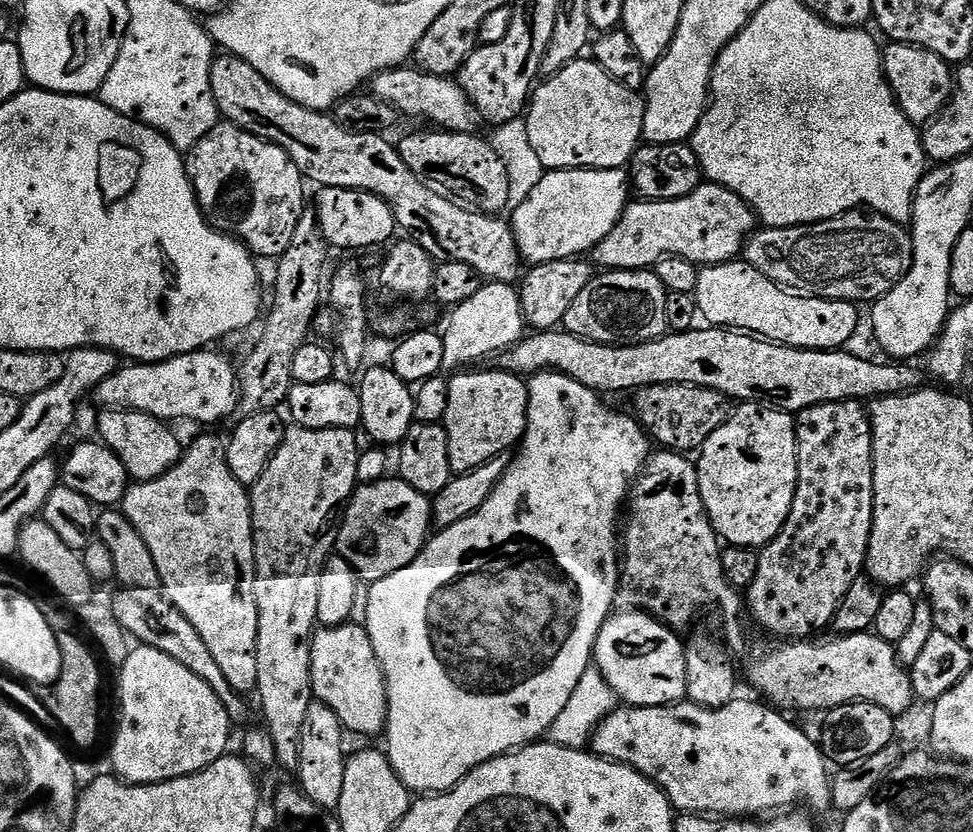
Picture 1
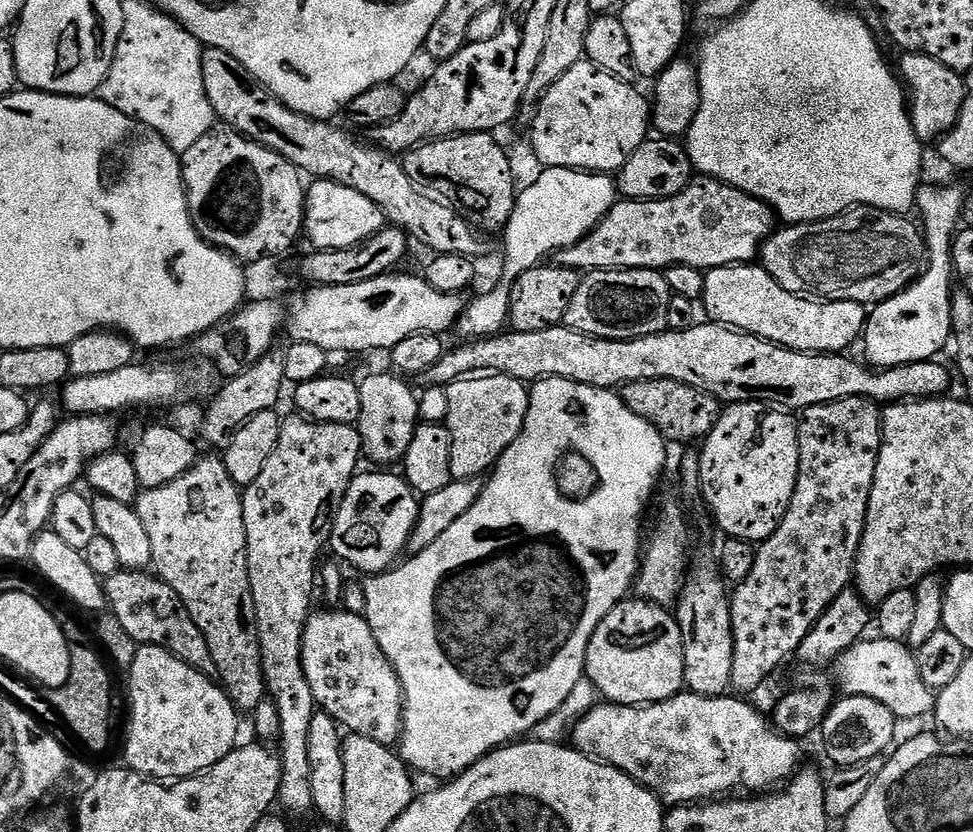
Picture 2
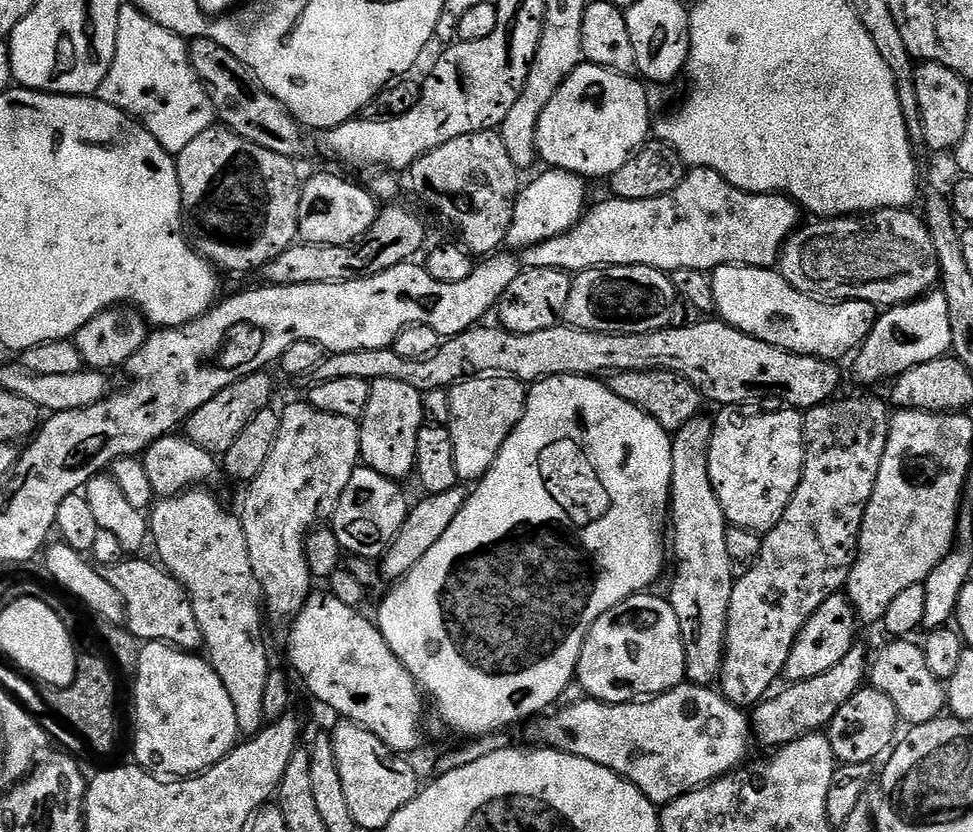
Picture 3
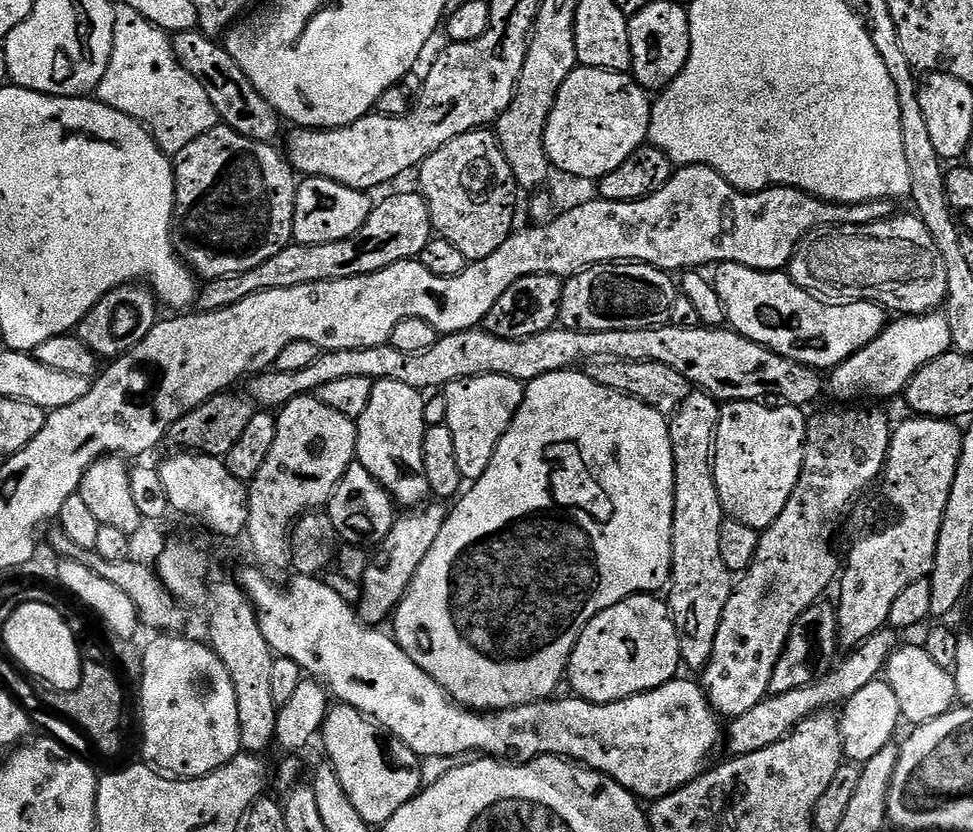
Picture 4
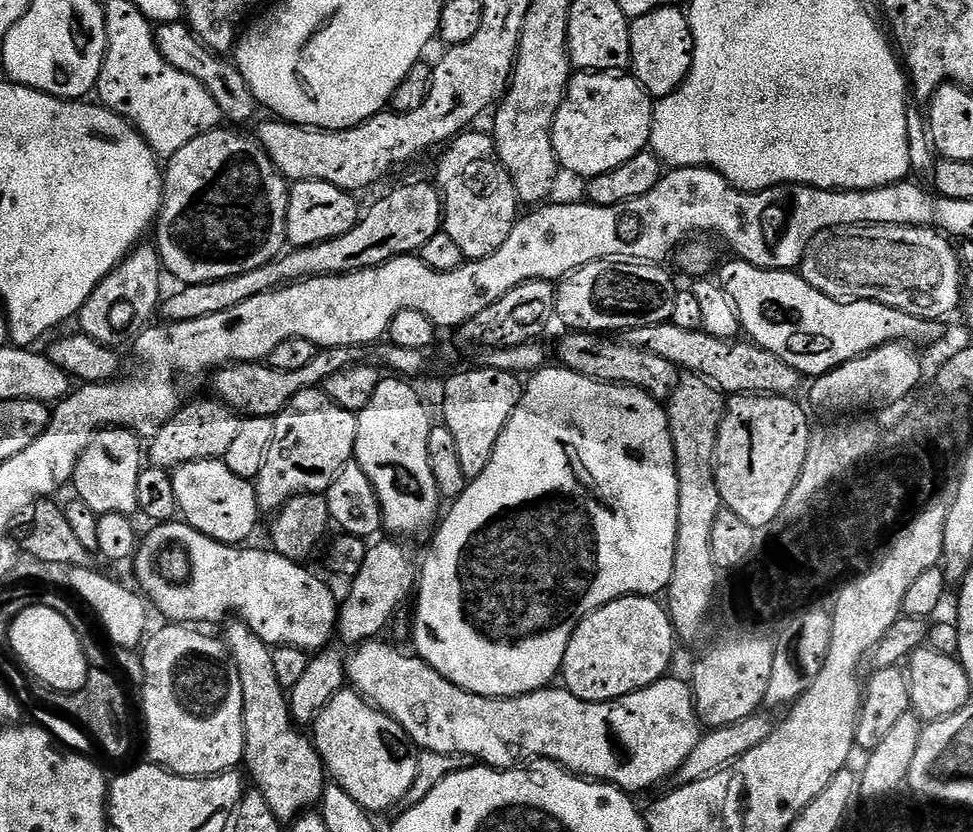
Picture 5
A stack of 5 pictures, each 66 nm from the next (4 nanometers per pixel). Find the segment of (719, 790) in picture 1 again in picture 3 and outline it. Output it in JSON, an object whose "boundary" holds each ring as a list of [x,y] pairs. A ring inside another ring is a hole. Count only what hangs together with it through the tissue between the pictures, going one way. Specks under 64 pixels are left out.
{"boundary":[[[685,682],[663,696],[644,698],[631,704],[604,704],[601,700],[585,698],[577,704],[565,703],[563,707],[527,721],[526,728],[532,735],[531,743],[598,762],[598,766],[614,770],[614,774],[642,790],[648,801],[657,806],[674,802],[682,798],[682,794],[701,788],[727,772],[737,771],[748,756],[750,720],[745,709],[731,704],[712,686]]]}

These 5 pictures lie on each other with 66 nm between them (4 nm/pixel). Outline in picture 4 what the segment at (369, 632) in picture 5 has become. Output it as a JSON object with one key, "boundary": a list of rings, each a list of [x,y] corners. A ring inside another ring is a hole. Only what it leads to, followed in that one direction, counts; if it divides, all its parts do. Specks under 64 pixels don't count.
{"boundary":[[[425,502],[419,506],[409,507],[405,511],[408,512],[405,516],[404,513],[397,515],[388,537],[381,544],[375,545],[374,551],[369,555],[366,574],[364,579],[359,582],[361,598],[358,603],[358,615],[365,624],[373,626],[383,625],[383,620],[386,619],[385,621],[387,621],[395,613],[396,607],[400,605],[402,598],[408,592],[408,587],[414,578],[414,574],[418,574],[418,566],[422,566],[426,554],[430,554],[430,549],[434,547],[438,534],[442,534],[442,526],[446,526],[449,511],[450,508],[447,503]]]}

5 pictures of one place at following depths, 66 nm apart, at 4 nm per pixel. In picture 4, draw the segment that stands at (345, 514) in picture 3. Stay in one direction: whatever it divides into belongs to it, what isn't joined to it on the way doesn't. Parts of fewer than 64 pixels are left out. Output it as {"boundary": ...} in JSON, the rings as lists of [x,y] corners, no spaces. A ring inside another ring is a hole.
{"boundary":[[[354,462],[342,474],[342,482],[326,505],[328,517],[334,522],[336,535],[345,545],[375,546],[390,534],[398,515],[392,495],[378,483],[359,462]]]}

